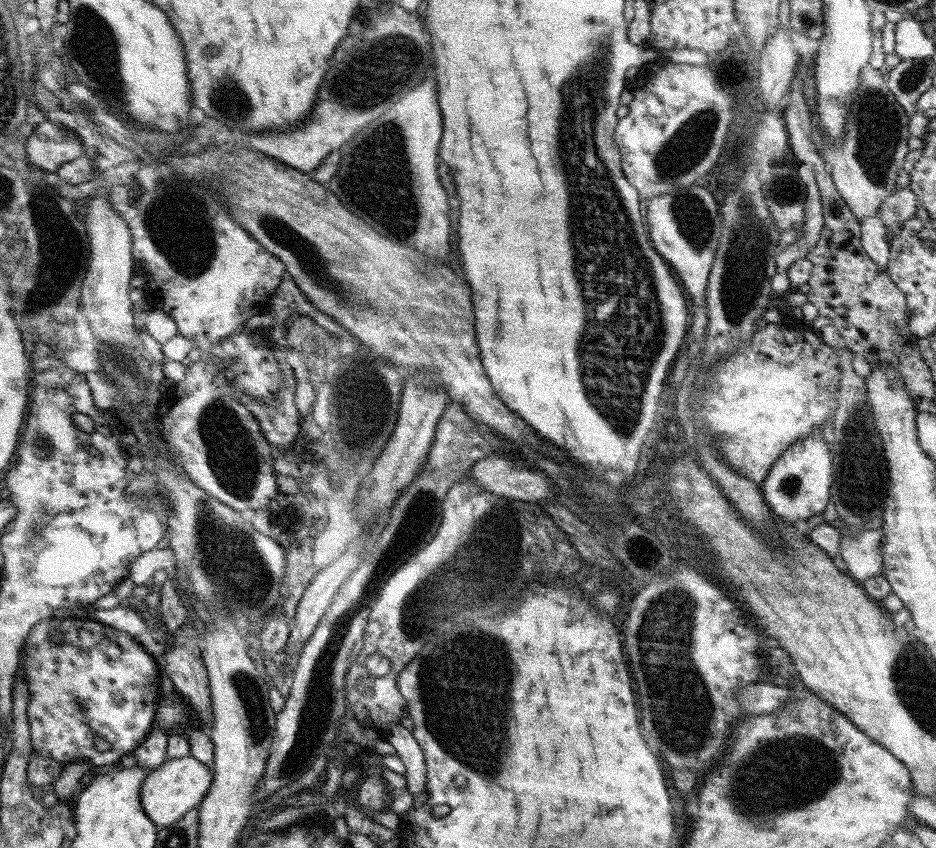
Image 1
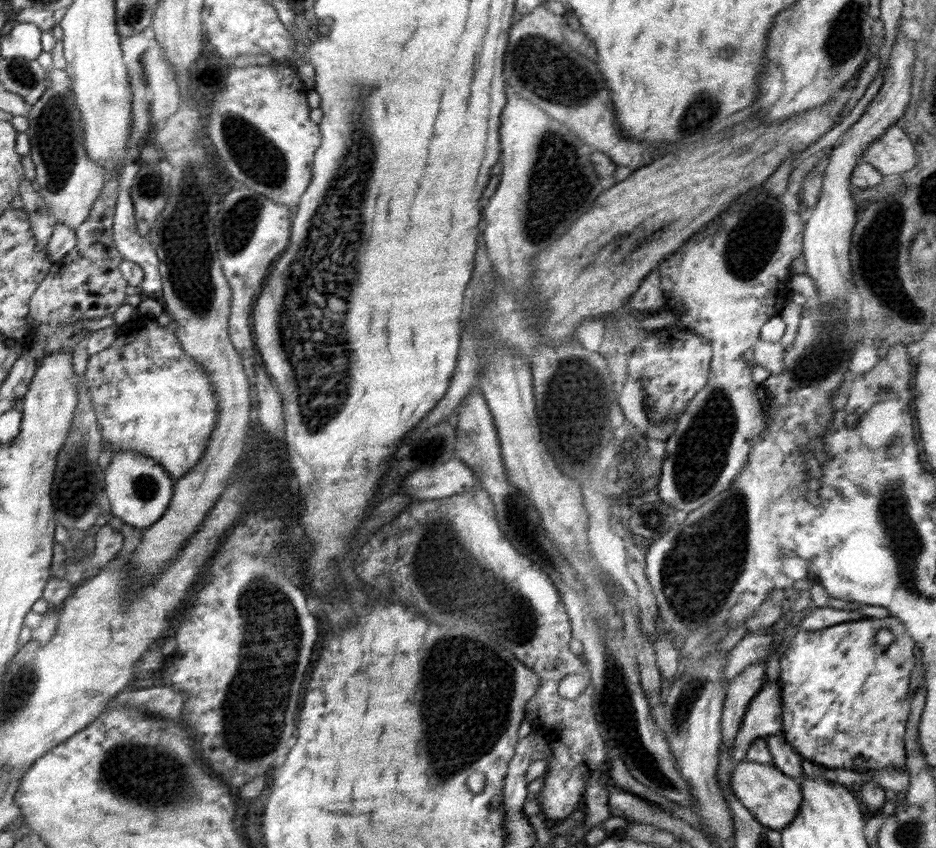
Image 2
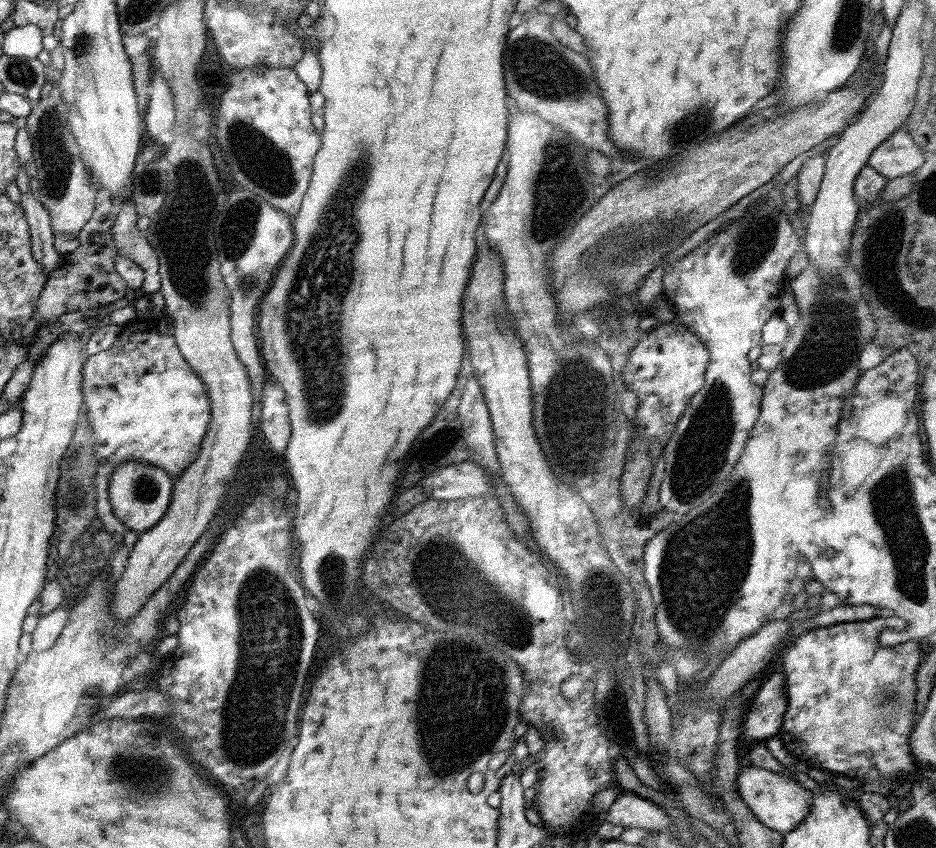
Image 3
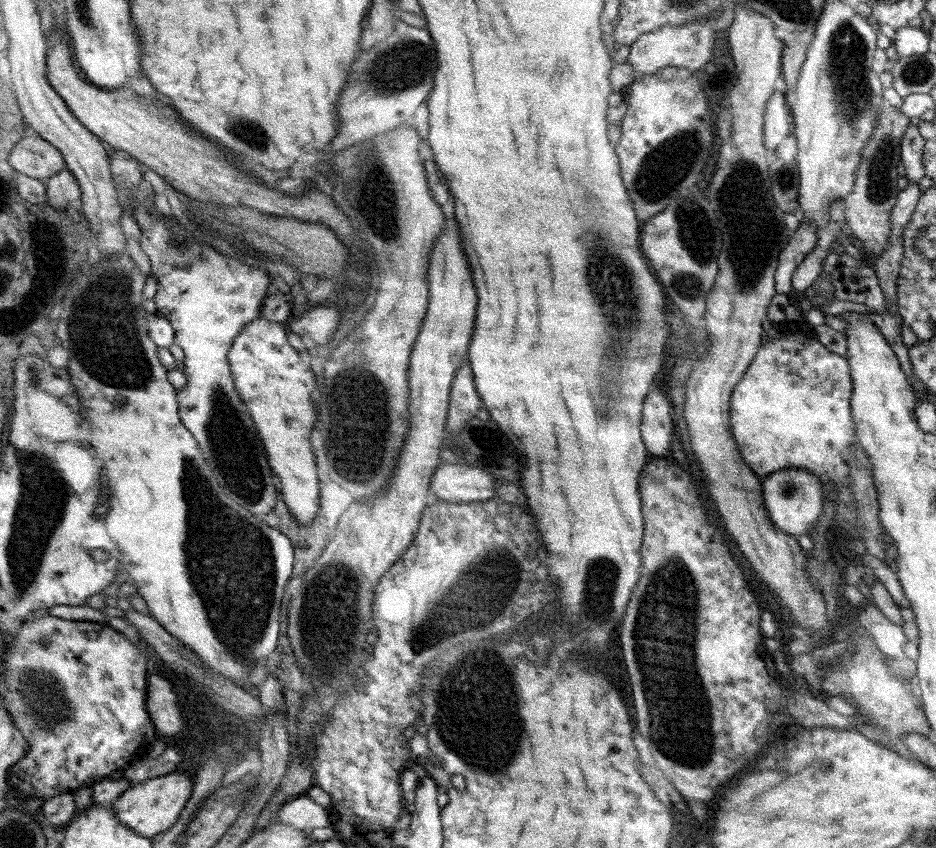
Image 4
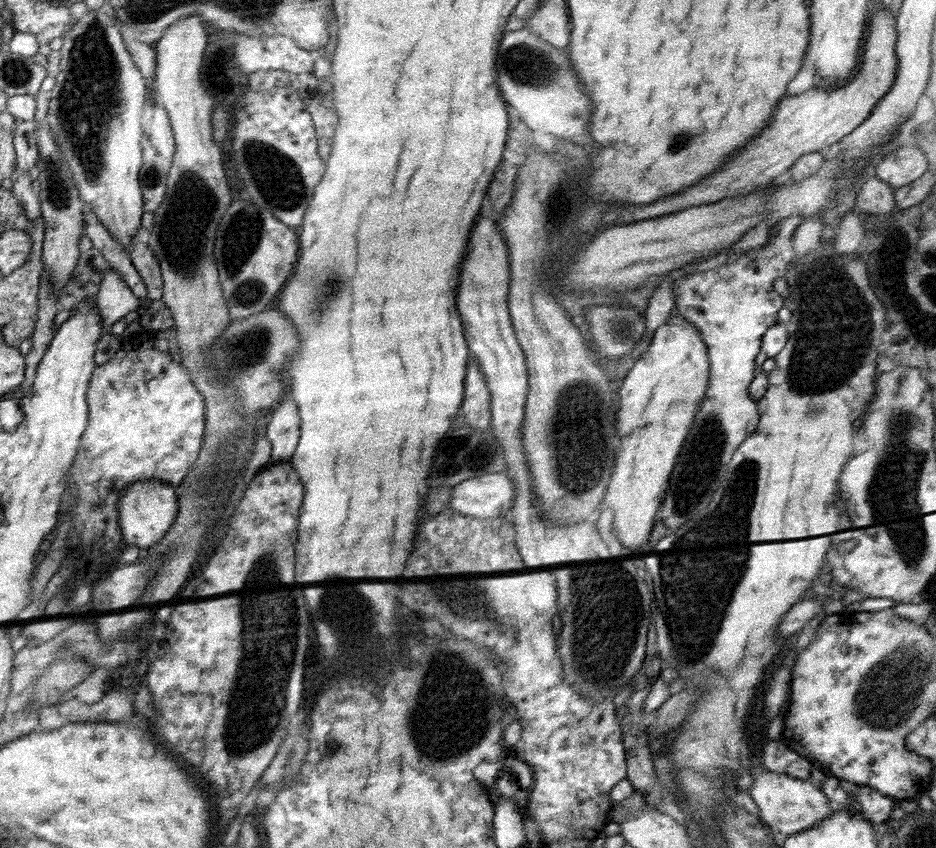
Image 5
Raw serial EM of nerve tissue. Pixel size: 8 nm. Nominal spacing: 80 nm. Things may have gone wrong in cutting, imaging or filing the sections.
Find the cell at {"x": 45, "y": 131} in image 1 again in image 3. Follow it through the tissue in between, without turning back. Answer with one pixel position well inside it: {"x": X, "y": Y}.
{"x": 900, "y": 155}

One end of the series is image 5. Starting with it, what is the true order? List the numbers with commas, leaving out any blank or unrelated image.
5, 4, 3, 2, 1

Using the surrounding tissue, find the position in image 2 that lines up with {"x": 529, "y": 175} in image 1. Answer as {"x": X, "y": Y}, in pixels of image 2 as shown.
{"x": 406, "y": 175}

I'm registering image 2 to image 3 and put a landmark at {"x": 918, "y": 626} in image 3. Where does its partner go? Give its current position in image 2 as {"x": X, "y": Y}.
{"x": 918, "y": 626}

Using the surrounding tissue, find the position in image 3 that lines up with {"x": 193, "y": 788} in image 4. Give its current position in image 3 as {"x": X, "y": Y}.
{"x": 742, "y": 788}

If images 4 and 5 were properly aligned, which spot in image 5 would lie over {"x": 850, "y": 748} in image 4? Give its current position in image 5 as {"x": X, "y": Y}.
{"x": 83, "y": 735}

